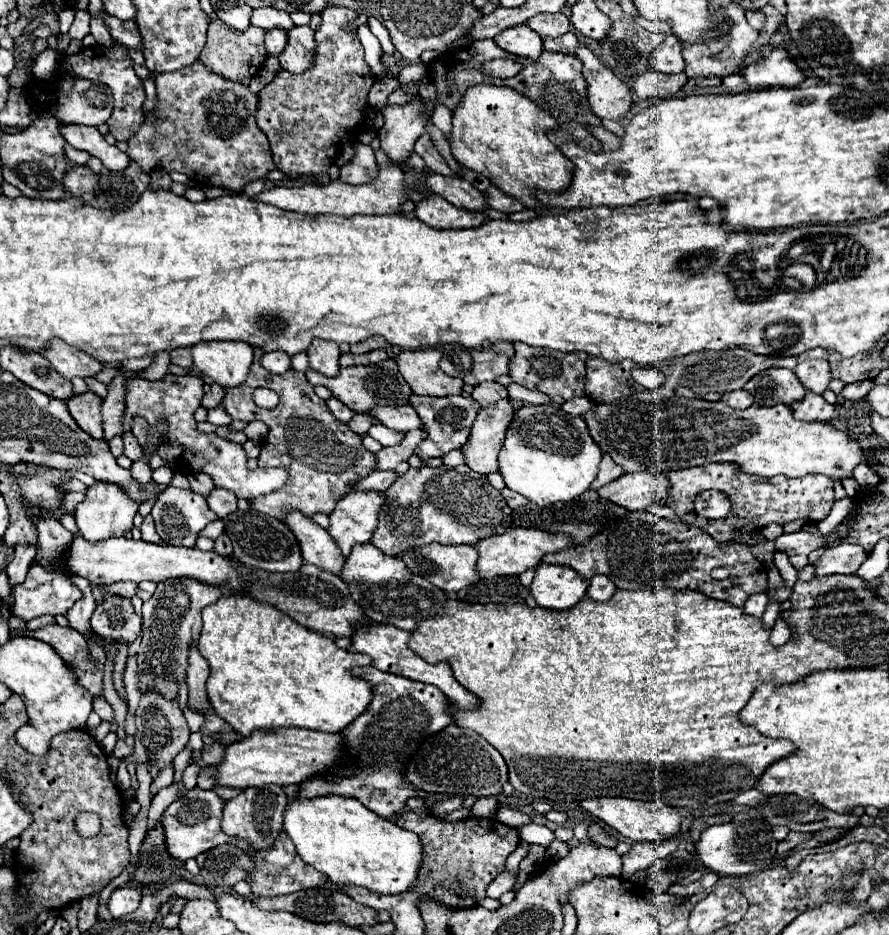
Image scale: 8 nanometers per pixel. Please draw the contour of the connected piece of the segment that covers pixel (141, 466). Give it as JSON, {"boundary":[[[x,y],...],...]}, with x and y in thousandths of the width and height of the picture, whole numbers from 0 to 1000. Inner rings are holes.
{"boundary":[[[153,492],[153,494],[148,496],[146,505],[148,505],[148,509],[153,509],[153,513],[157,513],[157,516],[164,516],[164,513],[171,511],[171,503],[169,503],[169,498],[166,498],[166,492]]]}

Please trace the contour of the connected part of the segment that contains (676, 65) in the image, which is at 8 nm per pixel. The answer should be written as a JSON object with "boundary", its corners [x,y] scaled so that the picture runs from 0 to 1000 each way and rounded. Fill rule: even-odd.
{"boundary":[[[749,39],[747,45],[738,51],[733,58],[733,71],[747,79],[765,79],[769,75],[769,62],[767,62],[767,47],[760,43],[760,39]]]}

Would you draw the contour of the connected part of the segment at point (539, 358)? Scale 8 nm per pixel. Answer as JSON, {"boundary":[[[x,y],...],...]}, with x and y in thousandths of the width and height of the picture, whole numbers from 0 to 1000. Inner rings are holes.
{"boundary":[[[580,366],[580,381],[576,383],[574,389],[574,402],[580,411],[594,415],[594,417],[605,417],[612,419],[621,426],[625,432],[634,432],[637,428],[646,424],[657,424],[657,406],[659,406],[659,383],[661,379],[657,376],[625,376],[616,372],[598,372],[589,366]]]}

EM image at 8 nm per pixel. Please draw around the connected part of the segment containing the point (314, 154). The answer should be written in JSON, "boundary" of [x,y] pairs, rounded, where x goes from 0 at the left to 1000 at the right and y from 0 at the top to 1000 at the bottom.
{"boundary":[[[369,6],[360,13],[362,26],[355,32],[355,58],[353,68],[340,79],[328,79],[322,75],[315,75],[310,83],[297,92],[290,101],[290,116],[288,116],[288,133],[290,137],[301,145],[304,158],[308,165],[308,171],[313,175],[313,182],[326,186],[326,188],[340,188],[340,186],[353,186],[360,197],[369,195],[369,180],[373,178],[380,158],[387,150],[396,150],[403,141],[412,137],[412,124],[414,124],[414,98],[425,86],[416,71],[409,64],[409,51],[403,43],[403,36],[398,32],[389,32],[389,28],[400,19],[398,11],[382,9],[382,6]]]}

